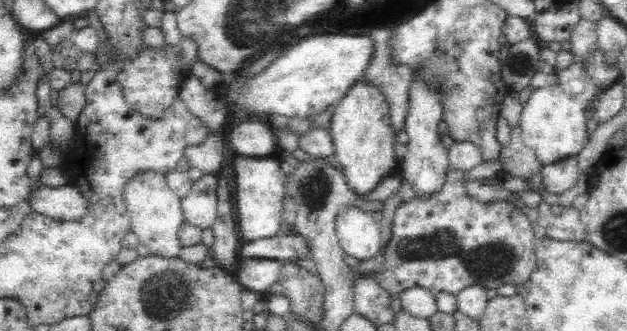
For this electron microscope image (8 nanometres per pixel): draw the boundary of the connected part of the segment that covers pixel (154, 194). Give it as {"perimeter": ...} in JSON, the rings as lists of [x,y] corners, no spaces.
{"perimeter":[[[140,171],[128,181],[123,188],[123,201],[126,211],[130,215],[131,230],[139,238],[139,244],[164,258],[178,256],[178,251],[183,246],[177,234],[183,225],[181,198],[168,186],[165,174],[154,171]]]}

